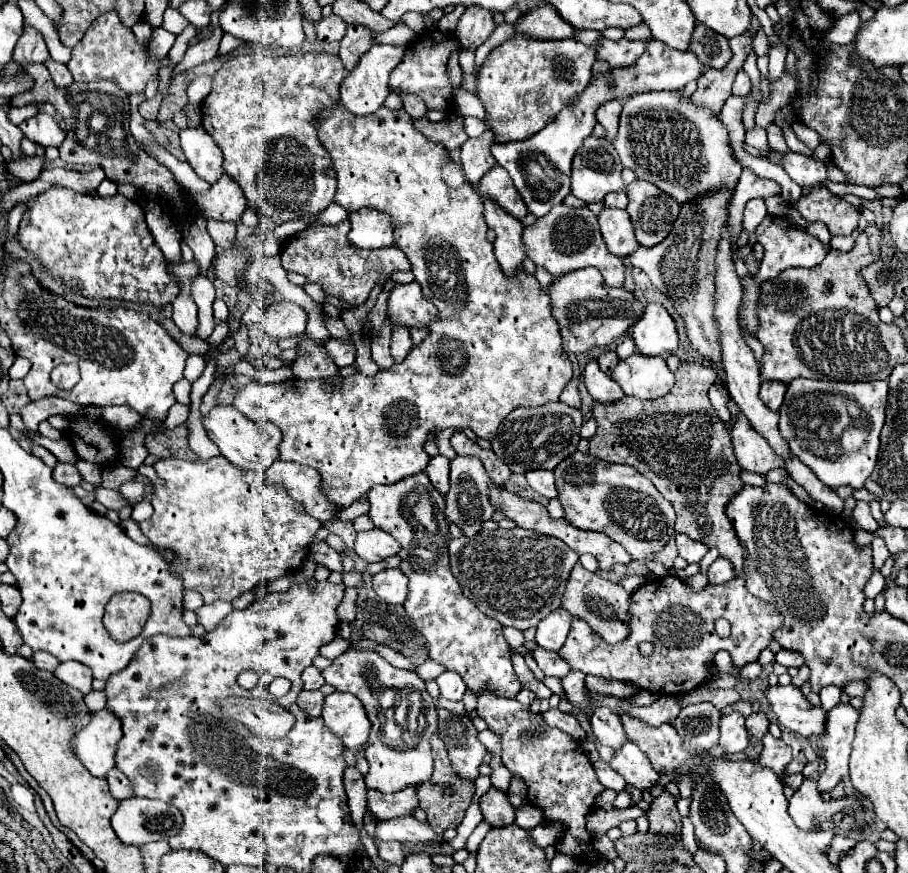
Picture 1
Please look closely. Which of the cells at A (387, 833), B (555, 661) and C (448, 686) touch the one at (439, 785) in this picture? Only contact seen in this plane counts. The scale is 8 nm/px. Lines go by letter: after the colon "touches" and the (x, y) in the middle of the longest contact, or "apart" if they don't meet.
A: touches (432, 828)
B: apart
C: apart

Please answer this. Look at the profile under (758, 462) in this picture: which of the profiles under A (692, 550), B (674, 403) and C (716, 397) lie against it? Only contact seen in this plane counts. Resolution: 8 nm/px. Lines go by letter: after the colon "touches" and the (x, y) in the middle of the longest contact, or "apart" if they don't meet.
A: apart
B: touches (733, 450)
C: touches (729, 409)

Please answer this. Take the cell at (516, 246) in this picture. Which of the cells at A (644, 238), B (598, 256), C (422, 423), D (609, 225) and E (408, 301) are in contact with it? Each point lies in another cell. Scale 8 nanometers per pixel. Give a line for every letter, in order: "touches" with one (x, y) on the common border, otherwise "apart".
A: apart
B: touches (523, 241)
C: touches (500, 265)
D: apart
E: apart

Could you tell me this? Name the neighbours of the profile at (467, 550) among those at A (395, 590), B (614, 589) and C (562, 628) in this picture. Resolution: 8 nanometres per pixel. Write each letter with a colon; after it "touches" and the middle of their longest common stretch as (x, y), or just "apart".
A: apart
B: touches (566, 583)
C: touches (548, 614)

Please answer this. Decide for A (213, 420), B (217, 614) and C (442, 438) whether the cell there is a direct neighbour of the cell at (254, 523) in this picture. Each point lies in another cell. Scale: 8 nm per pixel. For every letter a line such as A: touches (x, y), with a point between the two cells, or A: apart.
A: touches (239, 466)
B: touches (218, 600)
C: apart

